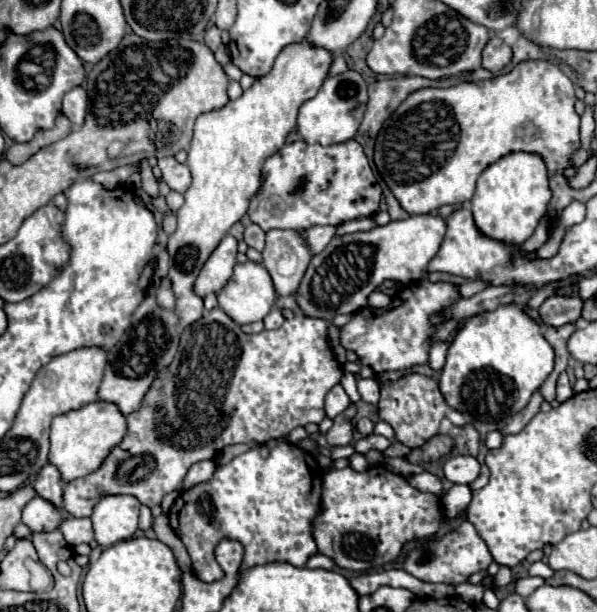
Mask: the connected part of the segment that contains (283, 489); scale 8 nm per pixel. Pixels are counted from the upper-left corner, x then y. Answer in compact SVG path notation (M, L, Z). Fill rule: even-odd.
M280 440L268 450L268 456L262 456L258 448L250 448L228 464L218 466L208 482L182 492L168 518L192 558L194 576L202 582L224 578L222 568L214 560L214 546L224 536L242 542L246 548L246 568L270 562L288 562L302 568L316 554L312 520L320 510L320 500L314 494L320 472L322 468L310 452Z

